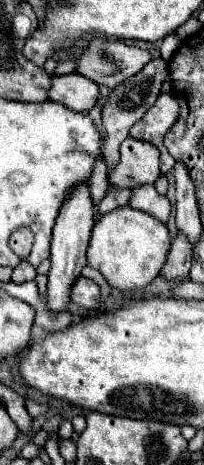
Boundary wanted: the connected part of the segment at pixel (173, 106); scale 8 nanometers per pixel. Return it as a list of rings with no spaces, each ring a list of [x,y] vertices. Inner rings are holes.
[[[162,92],[158,96],[158,100],[154,102],[154,106],[148,108],[144,118],[138,120],[132,126],[132,130],[130,130],[130,136],[154,142],[154,146],[160,150],[160,170],[162,170],[162,176],[154,184],[160,194],[166,194],[166,188],[168,188],[166,174],[176,164],[176,160],[170,156],[166,146],[162,144],[162,138],[168,132],[168,128],[176,122],[176,118],[178,118],[178,102],[176,102],[176,98],[172,94]]]

